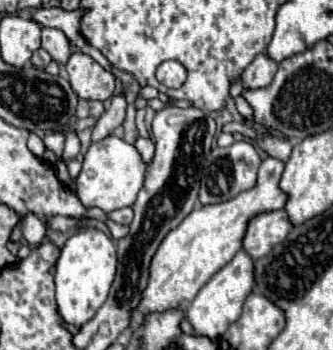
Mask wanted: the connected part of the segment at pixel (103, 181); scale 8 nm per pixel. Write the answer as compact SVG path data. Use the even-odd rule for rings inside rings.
M109 135L89 145L83 159L83 169L75 179L75 195L83 203L83 207L99 207L101 211L109 213L121 207L131 207L135 203L137 191L143 187L143 179L145 163L137 149L123 139Z

